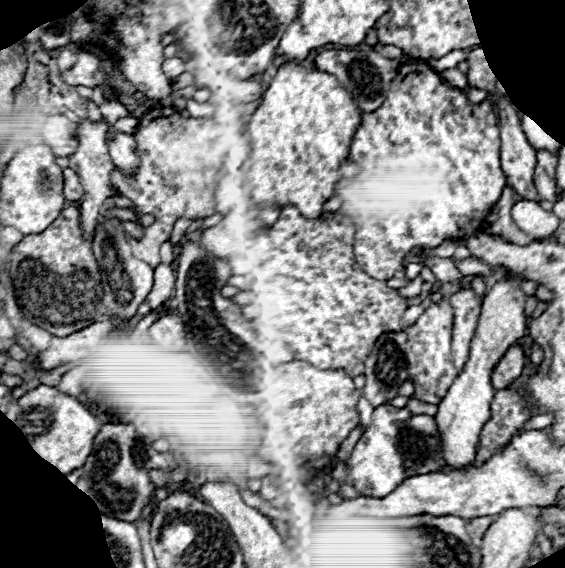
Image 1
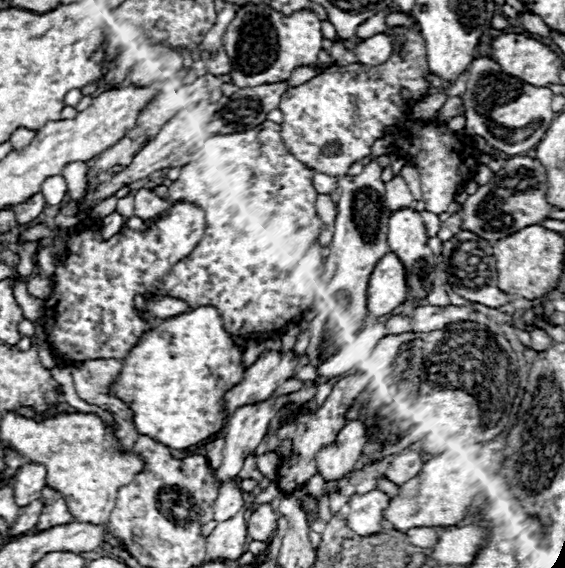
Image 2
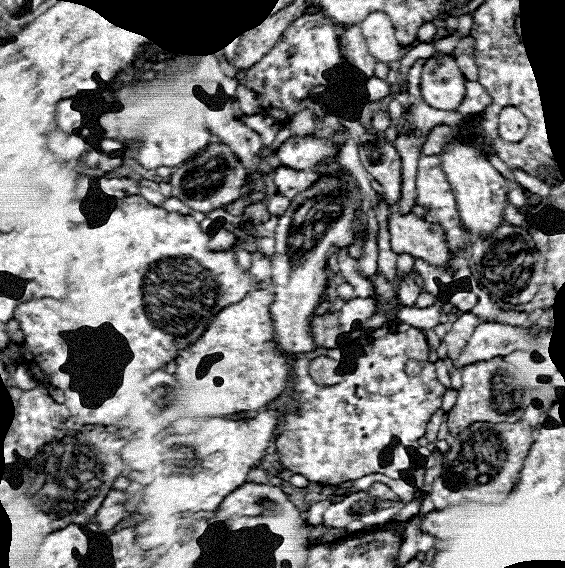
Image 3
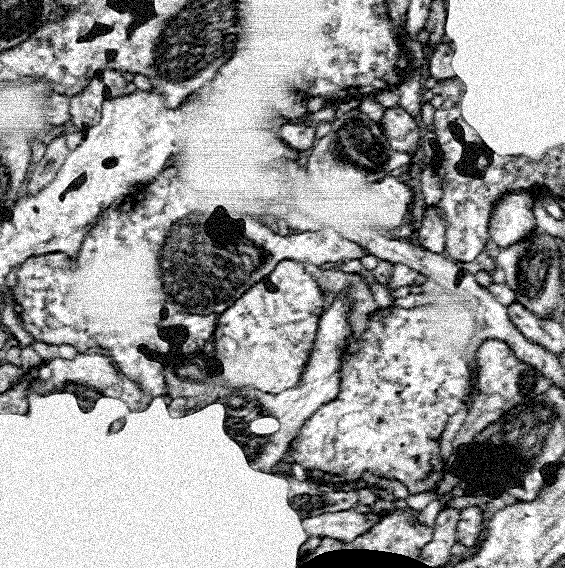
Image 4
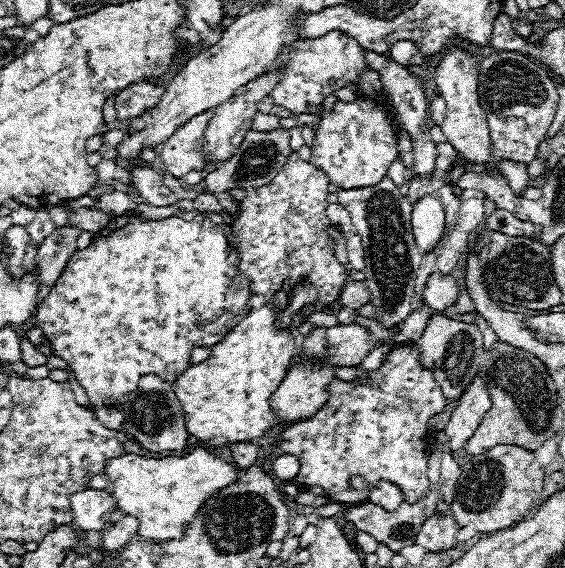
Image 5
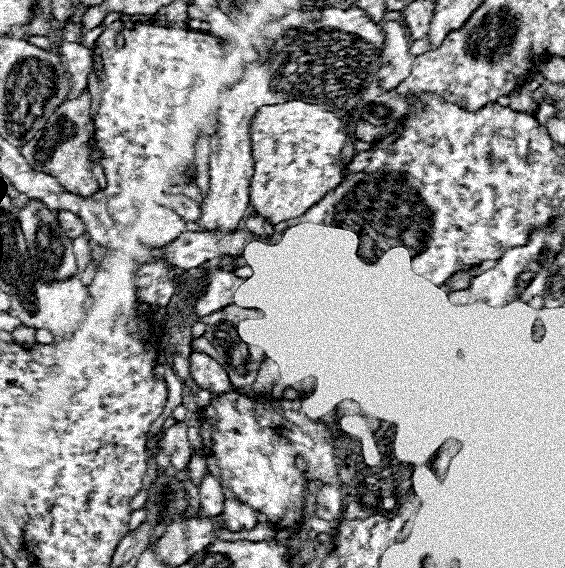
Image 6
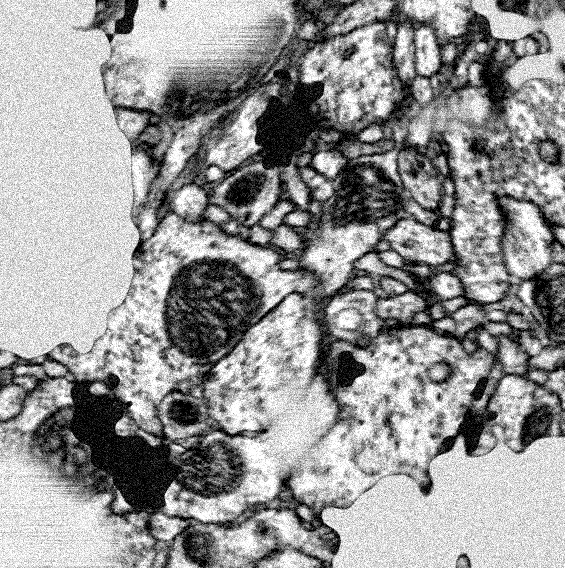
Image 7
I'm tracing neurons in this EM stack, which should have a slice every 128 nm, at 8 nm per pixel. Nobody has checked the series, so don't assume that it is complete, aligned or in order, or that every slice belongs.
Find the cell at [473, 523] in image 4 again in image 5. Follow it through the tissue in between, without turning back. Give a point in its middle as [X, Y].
[437, 534]

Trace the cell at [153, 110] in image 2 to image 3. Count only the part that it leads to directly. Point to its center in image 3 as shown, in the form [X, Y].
[175, 137]

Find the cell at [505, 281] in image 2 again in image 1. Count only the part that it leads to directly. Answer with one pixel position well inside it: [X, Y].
[52, 429]

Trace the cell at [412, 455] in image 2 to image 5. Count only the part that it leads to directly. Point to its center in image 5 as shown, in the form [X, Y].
[451, 471]

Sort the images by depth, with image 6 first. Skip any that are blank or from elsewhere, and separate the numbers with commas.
6, 4, 7, 3, 5, 1, 2

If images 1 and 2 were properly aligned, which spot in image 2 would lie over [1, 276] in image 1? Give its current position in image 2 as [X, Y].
[519, 423]

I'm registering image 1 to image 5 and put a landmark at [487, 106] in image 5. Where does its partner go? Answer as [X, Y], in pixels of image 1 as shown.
[221, 520]

